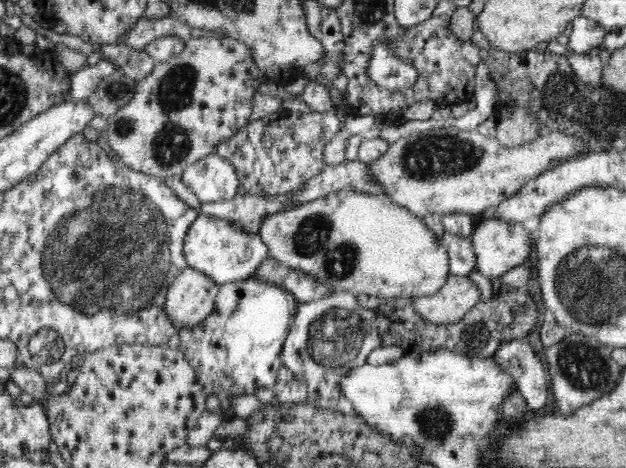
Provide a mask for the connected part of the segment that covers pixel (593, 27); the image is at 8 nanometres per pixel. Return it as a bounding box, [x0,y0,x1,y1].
[568,17,607,54]

